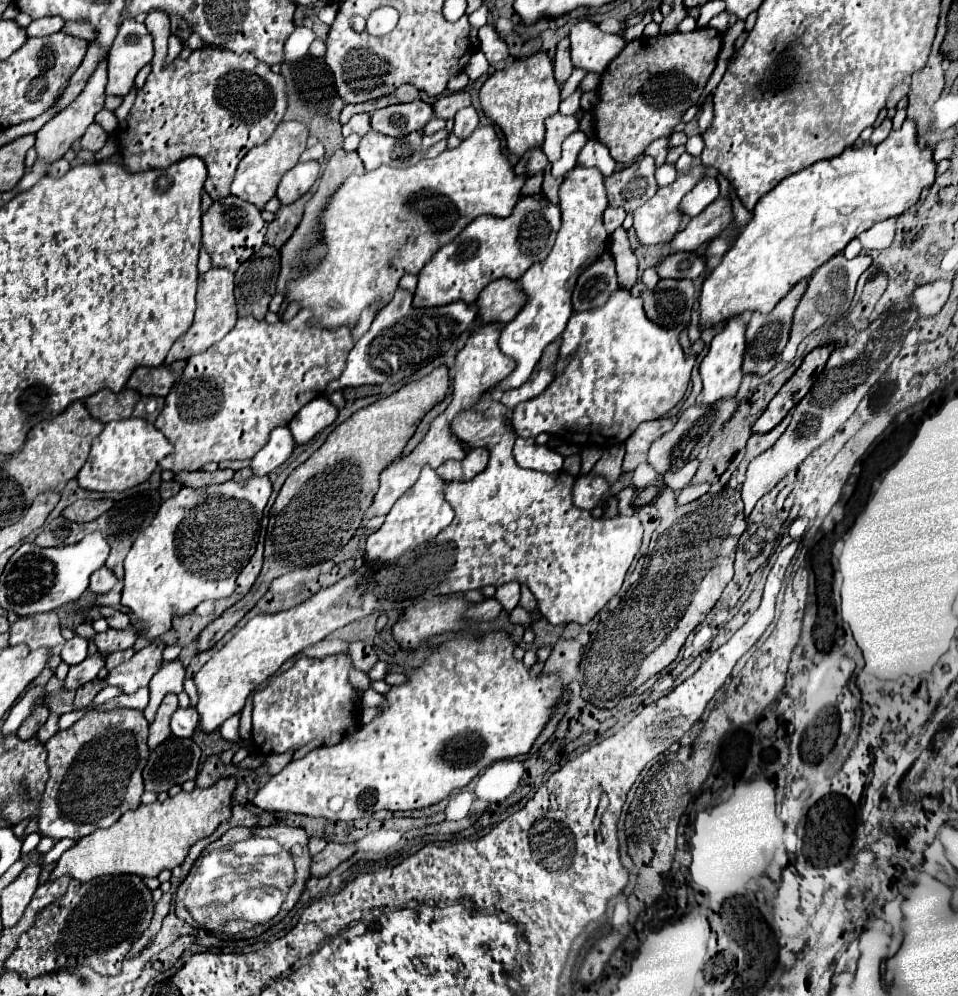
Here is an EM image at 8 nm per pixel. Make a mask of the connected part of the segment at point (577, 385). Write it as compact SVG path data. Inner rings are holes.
M627 289L613 293L611 299L599 309L573 313L561 335L559 347L563 357L571 355L571 365L567 367L567 373L563 373L559 381L553 381L535 401L527 401L527 405L519 405L519 409L513 411L511 419L515 431L519 437L537 437L545 431L563 441L585 445L593 443L601 447L623 443L643 421L663 417L683 399L695 357L685 357L679 345L681 329L683 327L659 329L655 323L647 321L643 313L643 299L633 297Z

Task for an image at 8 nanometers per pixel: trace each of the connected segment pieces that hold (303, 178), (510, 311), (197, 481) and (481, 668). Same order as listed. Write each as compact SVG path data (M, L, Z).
M317 161L297 163L291 171L287 171L277 187L277 199L281 201L281 205L289 205L297 201L301 195L305 195L311 189L311 185L315 183L317 175L319 175Z
M497 279L491 281L481 293L475 305L479 305L479 313L475 321L485 321L485 323L509 323L517 311L521 309L525 297L517 289L517 283L511 279Z
M217 469L215 473L207 473L207 471L181 471L175 475L175 481L181 483L183 487L191 487L191 489L199 489L199 487L205 487L205 485L211 485L211 483L225 483L233 477L235 471L231 469Z
M489 633L479 641L469 637L469 635L457 635L455 639L447 641L439 651L435 651L425 661L425 665L421 665L413 675L409 675L409 681L405 685L395 685L385 695L385 703L381 705L383 711L381 711L379 717L375 717L369 725L359 729L359 733L355 733L355 737L347 737L347 741L343 741L339 745L333 745L331 749L313 749L303 759L291 761L283 771L273 775L257 791L257 795L253 799L253 805L263 809L263 811L271 811L271 813L297 813L297 815L307 815L307 817L323 817L323 819L331 819L331 821L351 821L351 819L359 819L359 817L365 817L365 815L373 815L375 811L381 811L381 809L387 809L387 811L421 809L421 807L429 807L429 805L435 805L435 803L443 801L445 797L451 795L453 789L465 787L473 777L477 777L489 765L493 765L497 761L503 761L503 759L517 757L521 753L527 753L531 749L533 741L537 739L537 735L541 733L543 725L549 721L549 717L553 713L553 707L557 705L563 687L561 687L559 677L555 677L555 675L531 677L529 669L513 657L513 647L515 647L513 639L507 637L505 633Z

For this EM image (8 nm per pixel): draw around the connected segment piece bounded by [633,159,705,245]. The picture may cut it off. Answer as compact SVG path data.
M693 161L691 169L687 173L679 171L675 181L671 185L665 185L665 187L659 187L657 193L645 201L641 207L637 207L633 211L633 229L637 233L637 239L641 245L659 245L659 243L667 243L671 241L671 237L677 233L679 225L681 225L681 219L683 219L683 211L679 209L681 205L681 199L705 177L705 165L701 161Z

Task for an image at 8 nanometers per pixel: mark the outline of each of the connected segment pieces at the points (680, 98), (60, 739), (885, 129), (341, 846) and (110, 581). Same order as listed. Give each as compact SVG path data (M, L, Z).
M695 29L691 33L669 33L629 41L625 49L601 73L597 103L591 109L595 139L609 147L611 157L629 165L643 157L647 145L673 133L683 113L695 105L717 65L721 33L715 29Z
M127 707L111 711L93 709L45 743L49 781L37 817L41 837L77 841L95 829L113 825L125 811L139 807L143 793L141 775L149 757L147 727L143 711Z
M885 119L879 127L875 127L875 131L873 131L873 135L871 135L869 143L871 143L871 145L879 145L879 143L889 135L889 131L891 131L891 121L889 121L889 119Z
M329 843L321 853L313 855L311 863L311 877L325 877L331 873L339 863L349 859L355 853L355 843Z
M103 567L103 569L99 569L99 571L95 571L91 575L89 591L95 593L95 595L105 595L105 593L109 593L115 587L115 583L117 583L117 579L115 579L113 571L109 571L107 567Z

